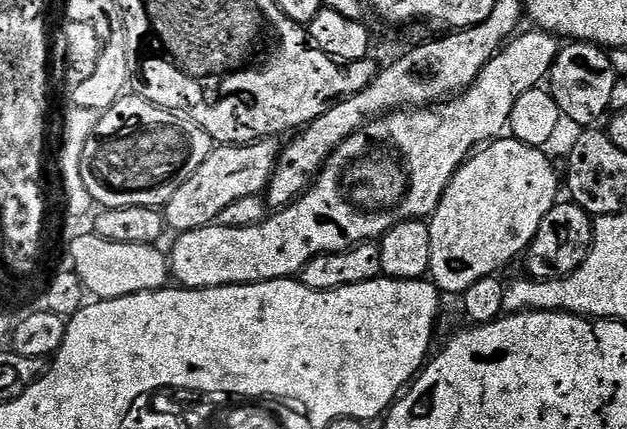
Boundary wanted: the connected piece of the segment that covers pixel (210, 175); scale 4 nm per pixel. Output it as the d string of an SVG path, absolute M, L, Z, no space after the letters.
M261 138L259 142L247 144L220 144L212 149L210 156L202 160L198 172L174 192L166 207L166 226L169 231L183 232L186 230L200 230L204 226L215 223L220 212L234 204L236 200L243 200L247 197L263 195L268 189L268 182L272 178L272 173L276 171L276 160L280 157L282 149L281 143L276 138Z

